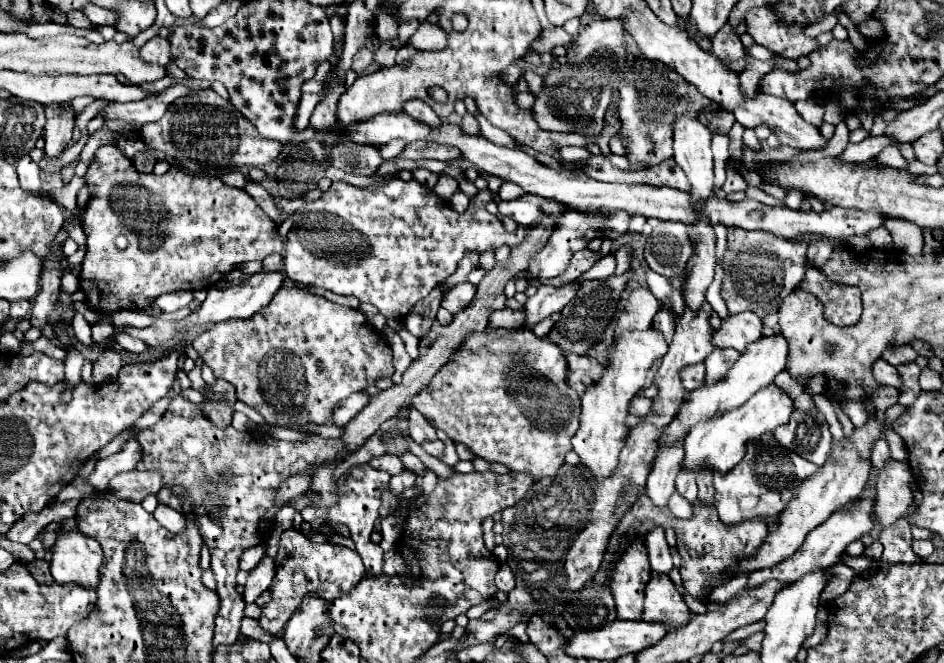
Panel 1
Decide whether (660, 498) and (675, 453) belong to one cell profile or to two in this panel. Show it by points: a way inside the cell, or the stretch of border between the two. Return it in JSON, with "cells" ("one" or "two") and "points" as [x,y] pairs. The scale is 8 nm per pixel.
{"cells":"one","points":[[663,476]]}

